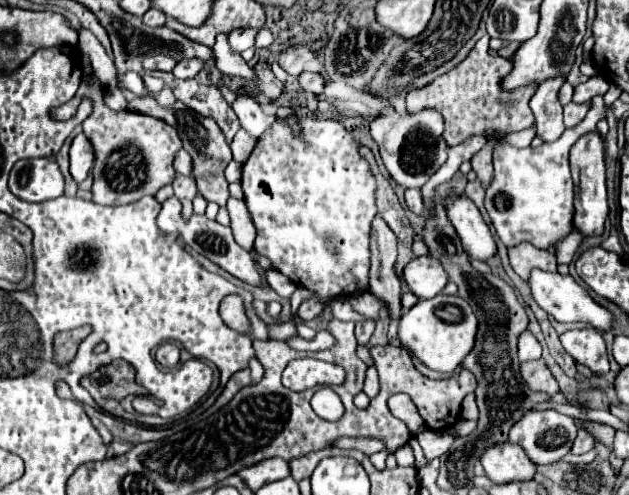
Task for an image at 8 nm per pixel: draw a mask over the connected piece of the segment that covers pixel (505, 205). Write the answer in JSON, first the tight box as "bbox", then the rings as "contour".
{"bbox":[485,96,607,248],"contour":[[[595,96],[585,120],[575,128],[567,128],[559,140],[541,144],[539,148],[501,146],[493,152],[493,180],[485,192],[485,208],[497,236],[507,248],[523,240],[529,240],[539,248],[549,248],[569,234],[573,220],[573,180],[569,172],[569,148],[581,134],[595,130],[597,122],[605,118],[605,112],[607,110],[603,96]]]}

